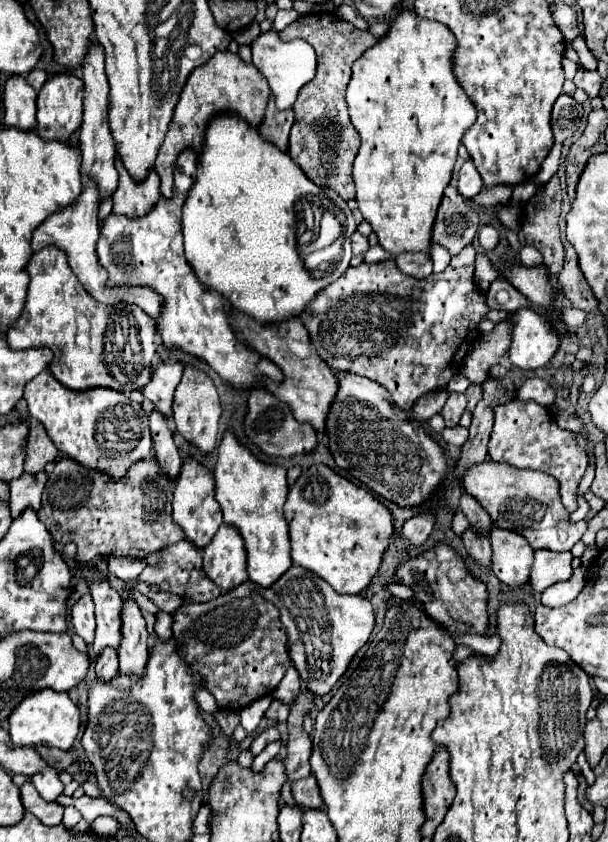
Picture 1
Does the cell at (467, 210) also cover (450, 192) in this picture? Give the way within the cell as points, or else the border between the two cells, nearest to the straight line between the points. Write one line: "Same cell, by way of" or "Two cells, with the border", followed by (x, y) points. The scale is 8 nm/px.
Same cell, by way of (457, 203)

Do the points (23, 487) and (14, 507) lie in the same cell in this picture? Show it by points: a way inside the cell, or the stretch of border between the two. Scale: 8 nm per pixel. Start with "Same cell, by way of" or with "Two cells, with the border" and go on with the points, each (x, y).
Same cell, by way of (23, 497)

